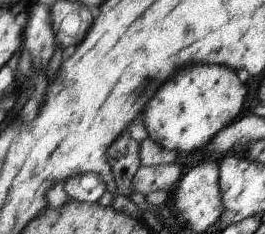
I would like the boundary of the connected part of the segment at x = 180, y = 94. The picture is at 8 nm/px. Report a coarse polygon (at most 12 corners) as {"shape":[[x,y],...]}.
{"shape":[[188,65],[142,119],[149,139],[193,153],[238,119],[232,69]]}

